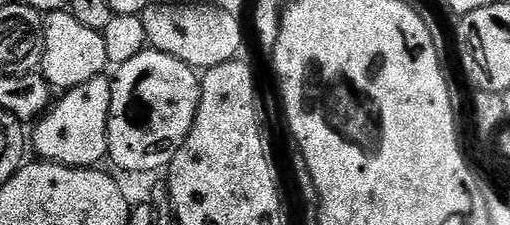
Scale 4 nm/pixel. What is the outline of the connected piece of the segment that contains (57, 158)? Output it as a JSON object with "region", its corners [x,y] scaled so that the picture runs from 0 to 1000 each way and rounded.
{"region":[[[202,333],[157,369],[157,387],[127,400],[122,431],[73,524],[63,573],[63,662],[86,716],[137,733],[145,751],[175,751],[212,698],[212,529],[220,476],[220,360]]]}

